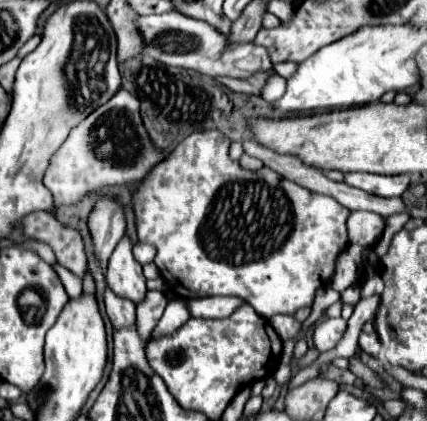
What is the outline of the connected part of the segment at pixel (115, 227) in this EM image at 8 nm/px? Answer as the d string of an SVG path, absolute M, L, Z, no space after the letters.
M105 197L97 201L95 209L89 215L89 229L93 237L95 255L103 269L107 269L107 261L115 249L115 245L125 235L125 217L119 201Z

